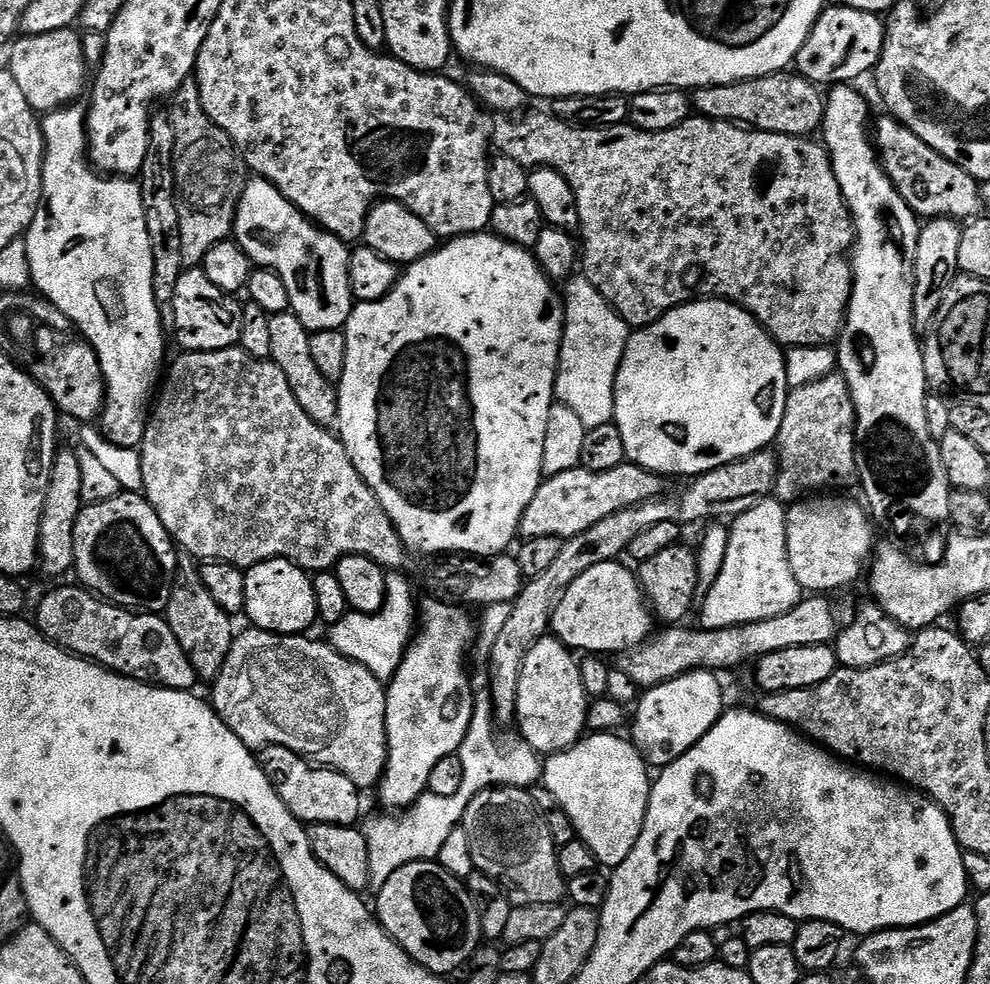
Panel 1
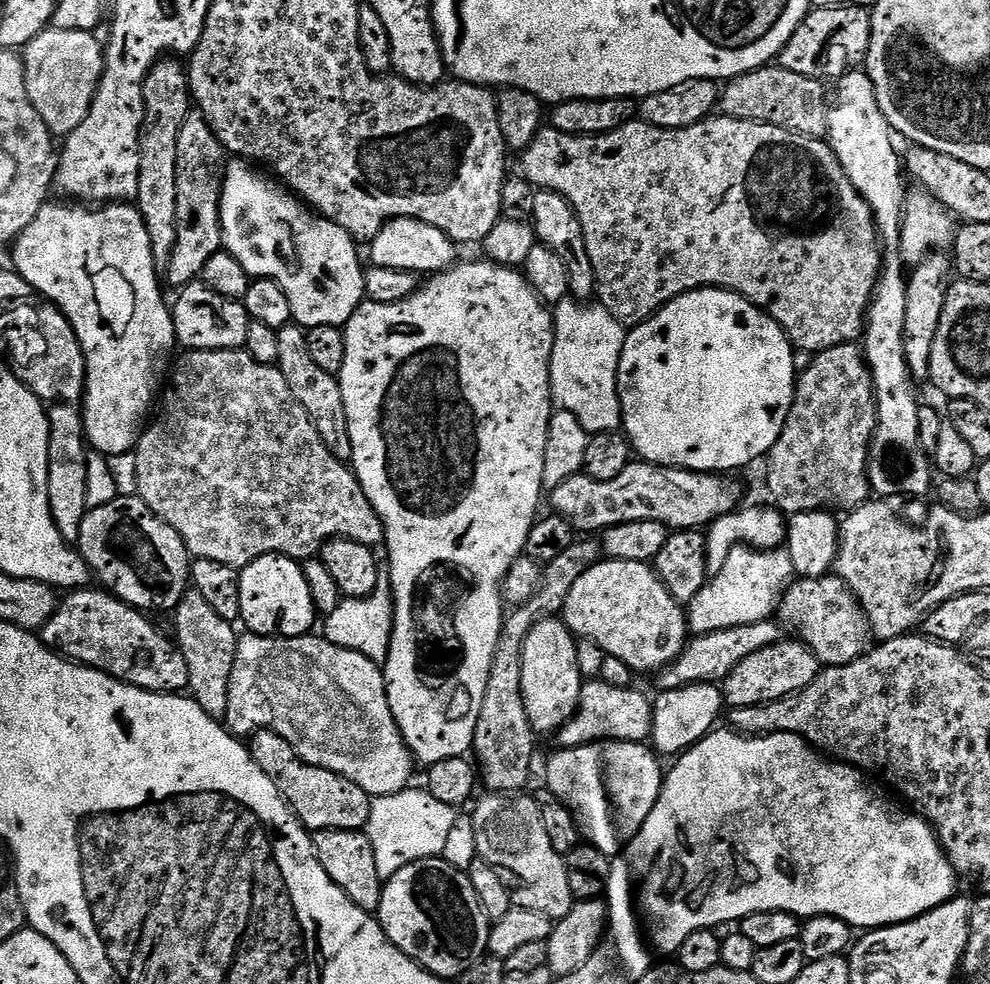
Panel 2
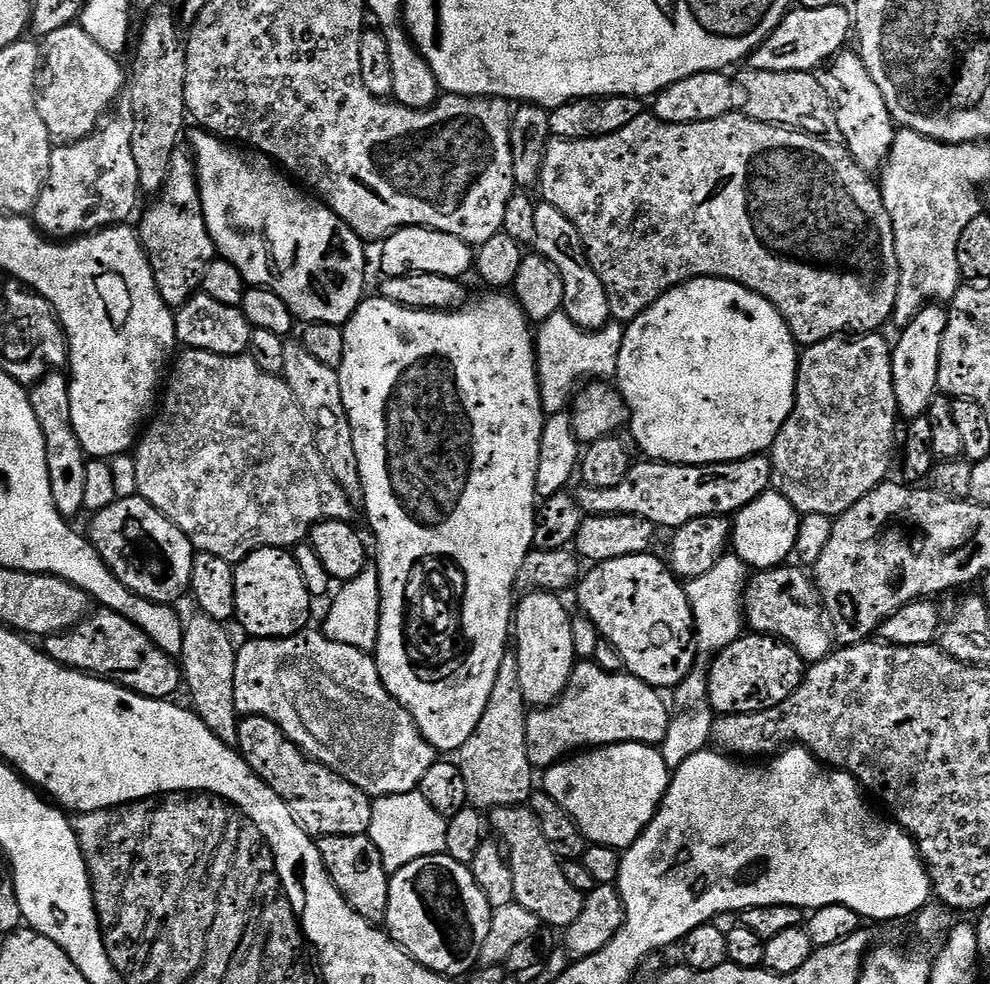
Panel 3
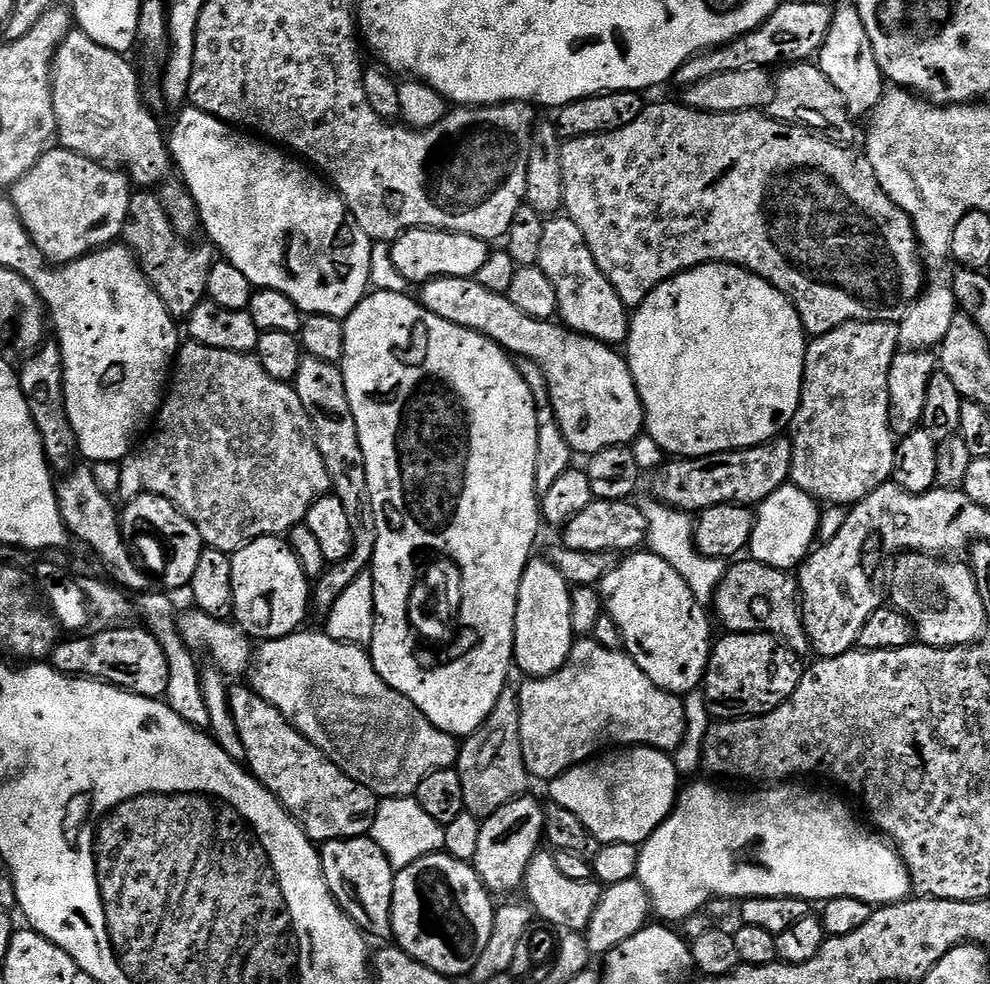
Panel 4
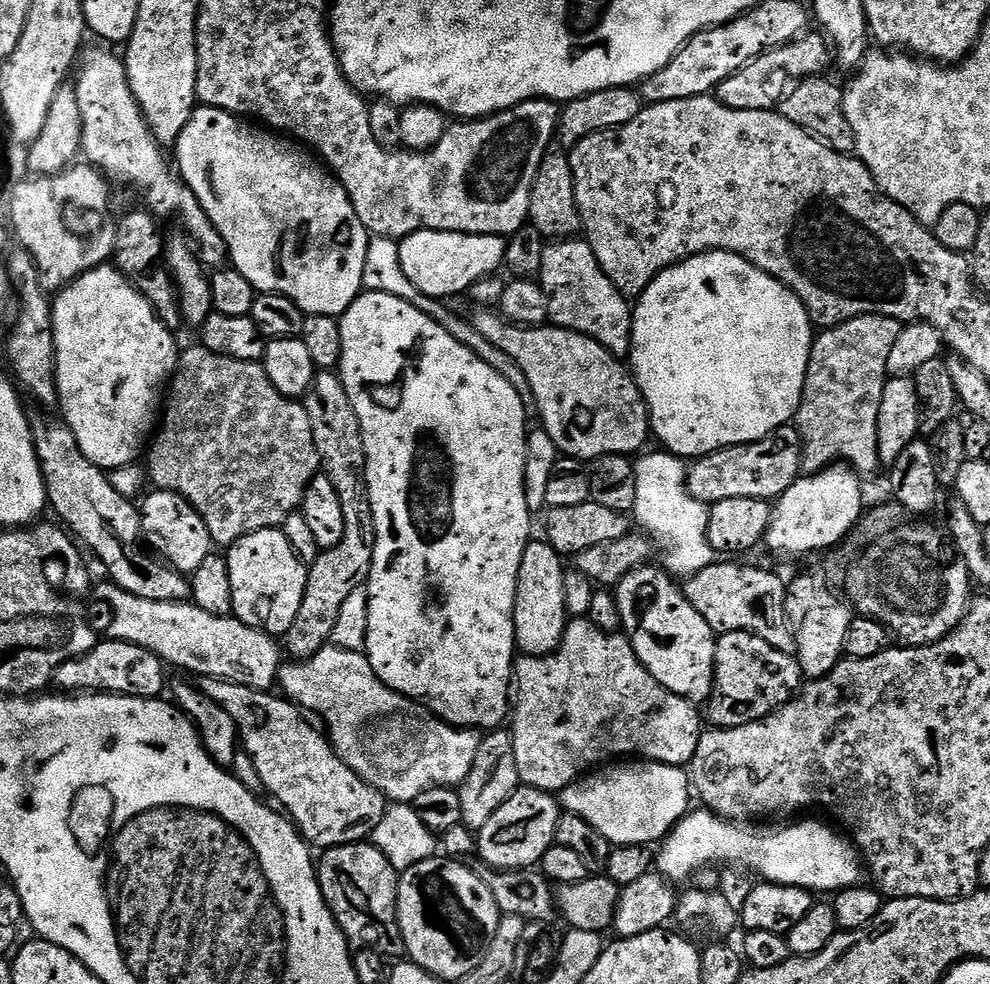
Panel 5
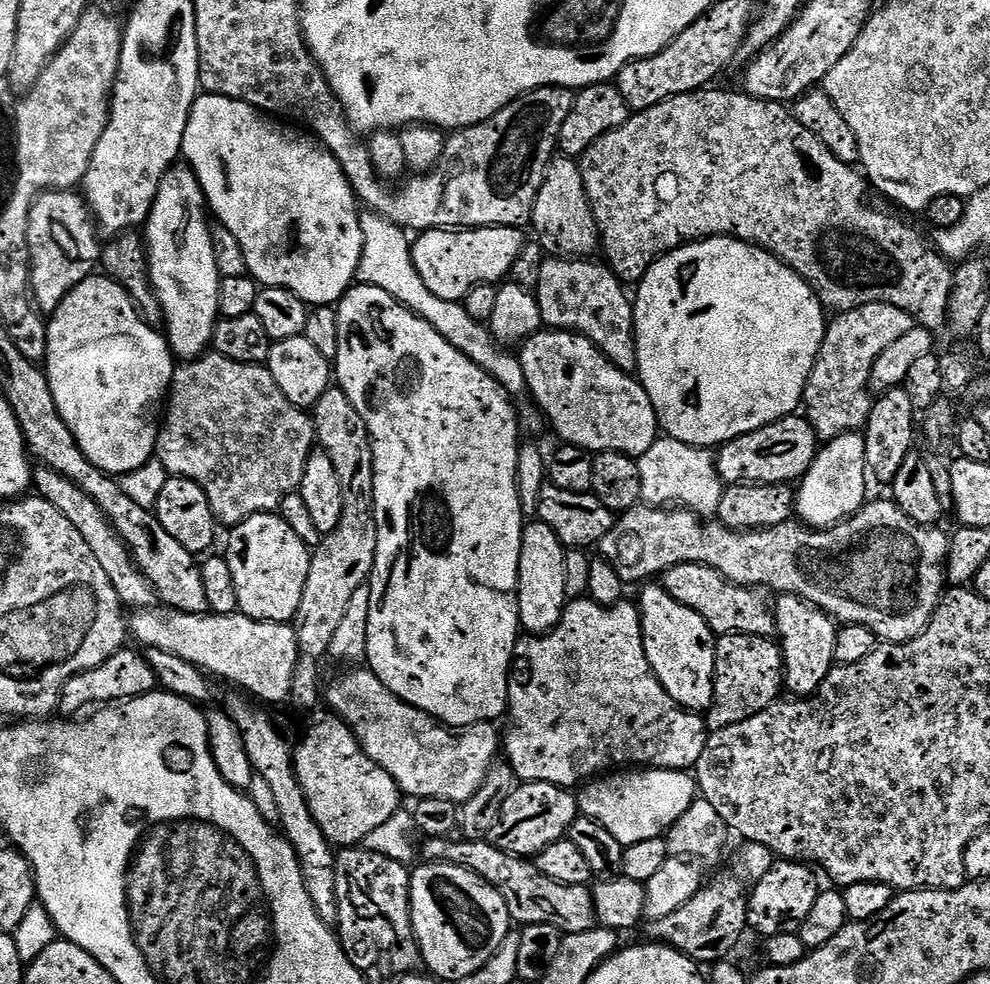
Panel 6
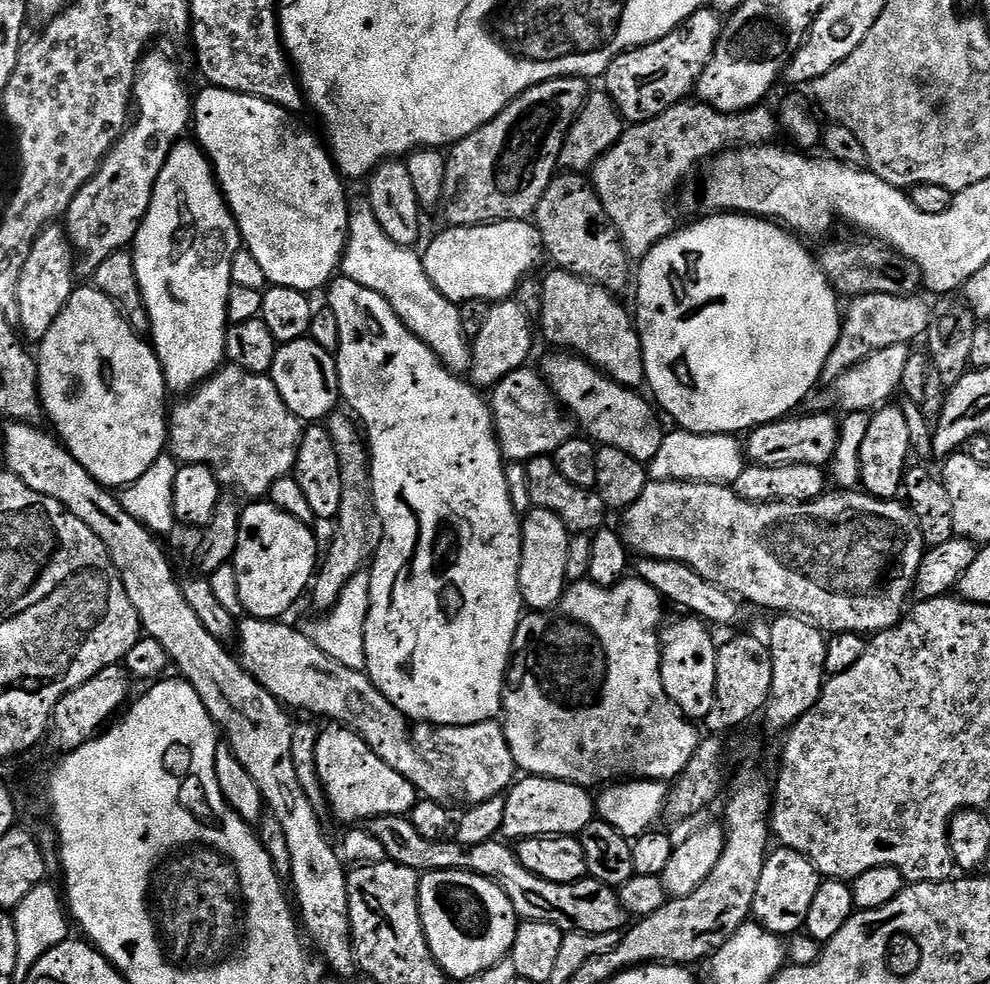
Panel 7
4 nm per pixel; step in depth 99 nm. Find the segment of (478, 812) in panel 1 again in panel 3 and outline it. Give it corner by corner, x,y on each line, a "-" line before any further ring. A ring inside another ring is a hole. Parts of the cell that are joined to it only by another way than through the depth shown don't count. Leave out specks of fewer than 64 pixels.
531,807
494,808
491,809
490,816
492,828
500,832
499,839
506,849
506,859
514,882
515,903
534,913
541,925
553,924
554,927
560,928
559,930
567,930
574,918
582,914
585,893
574,890
574,886
566,882
564,865
550,850

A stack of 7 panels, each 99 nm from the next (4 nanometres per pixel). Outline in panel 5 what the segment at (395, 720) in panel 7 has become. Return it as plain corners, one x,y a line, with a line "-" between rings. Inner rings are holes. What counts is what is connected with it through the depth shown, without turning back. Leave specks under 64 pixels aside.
108,580
97,586
96,596
110,606
112,620
107,635
111,639
140,645
159,656
167,665
194,672
197,677
213,676
261,690
271,689
277,683
282,667
282,648
259,628
246,626
232,616
209,614
187,601
140,599

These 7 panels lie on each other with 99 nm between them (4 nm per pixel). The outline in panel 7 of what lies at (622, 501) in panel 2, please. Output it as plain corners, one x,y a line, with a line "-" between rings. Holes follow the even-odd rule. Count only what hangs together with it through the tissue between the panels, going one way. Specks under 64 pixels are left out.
816,412
813,416
792,414
783,420
775,420
769,424
759,424
747,433
746,456
753,464
762,466
788,466
790,464
827,465
836,455
836,447
840,441
840,425
837,417
827,416
824,412

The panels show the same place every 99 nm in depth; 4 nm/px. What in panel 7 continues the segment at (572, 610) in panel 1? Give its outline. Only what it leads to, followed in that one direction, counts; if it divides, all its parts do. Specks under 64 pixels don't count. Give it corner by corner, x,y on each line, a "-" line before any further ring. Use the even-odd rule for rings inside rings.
699,618
676,620
662,632
660,673
662,686
679,712
693,722
703,721
716,705
716,649
709,625
-
668,628
668,629
667,629

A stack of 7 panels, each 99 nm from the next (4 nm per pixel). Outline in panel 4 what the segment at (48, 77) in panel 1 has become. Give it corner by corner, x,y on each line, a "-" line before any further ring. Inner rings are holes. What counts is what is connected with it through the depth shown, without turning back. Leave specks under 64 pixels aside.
73,30
62,42
52,59
52,101
56,115
58,144
85,156
88,160
99,160
123,170
129,181
137,189
152,190
168,175
173,175
174,161
166,143
165,133
160,133
160,124
152,117
150,109
140,97
140,80
132,69
127,55
120,55
108,50
87,37
87,34

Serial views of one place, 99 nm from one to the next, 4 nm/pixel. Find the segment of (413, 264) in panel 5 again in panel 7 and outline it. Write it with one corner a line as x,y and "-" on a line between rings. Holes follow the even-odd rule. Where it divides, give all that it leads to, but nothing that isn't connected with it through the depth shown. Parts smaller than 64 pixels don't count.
527,219
497,220
491,224
448,226
445,229
445,232
438,233
429,242
428,249
423,249
422,259
430,282
434,282
436,289
457,306
463,304
465,300
499,302
509,299
524,281
524,277
535,269
532,267
539,262
540,256
542,260
540,231
536,229
535,223

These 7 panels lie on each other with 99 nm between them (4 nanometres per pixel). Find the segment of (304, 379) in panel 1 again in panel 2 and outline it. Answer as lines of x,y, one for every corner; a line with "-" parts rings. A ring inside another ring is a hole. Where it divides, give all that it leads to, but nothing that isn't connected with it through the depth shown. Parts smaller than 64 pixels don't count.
293,322
287,324
278,331
278,358
276,364
280,373
286,378
294,398
305,410
308,411
308,417
320,432
320,435
331,437
332,431
336,431
340,438
347,437
348,423
346,422
346,410
342,402
342,390
340,381
337,377
326,374
326,370
321,370
310,358
310,346
308,345
308,334
299,324

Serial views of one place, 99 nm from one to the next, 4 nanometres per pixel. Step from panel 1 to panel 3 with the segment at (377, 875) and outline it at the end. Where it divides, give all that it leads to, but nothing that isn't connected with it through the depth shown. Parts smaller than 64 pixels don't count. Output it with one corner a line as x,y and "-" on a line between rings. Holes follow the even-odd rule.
417,790
375,797
366,834
374,842
384,869
391,874
418,858
441,855
445,851
448,823
445,816
438,814
438,810
434,810
434,806
430,806

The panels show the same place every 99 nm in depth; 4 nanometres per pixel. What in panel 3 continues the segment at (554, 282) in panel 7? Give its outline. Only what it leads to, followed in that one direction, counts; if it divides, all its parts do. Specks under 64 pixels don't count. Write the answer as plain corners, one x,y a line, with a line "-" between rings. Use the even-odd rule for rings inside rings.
540,202
534,210
534,245
539,255
547,258
552,269
560,275
561,286
564,291
564,306
562,311
568,315
570,322
574,322
586,332
598,332
612,320
610,302
606,298
606,290
594,274
587,256
584,255
584,243
580,241
578,230
562,210

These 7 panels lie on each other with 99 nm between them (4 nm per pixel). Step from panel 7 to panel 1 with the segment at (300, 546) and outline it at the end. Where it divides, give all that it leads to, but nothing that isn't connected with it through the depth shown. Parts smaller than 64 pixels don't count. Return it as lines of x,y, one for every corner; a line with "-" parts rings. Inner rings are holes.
267,560
261,564
255,564
253,568
245,571
246,578
246,606
244,612
252,619
255,627
264,632
274,632
277,636
298,636
307,633
312,623
316,624
318,617
316,612
315,594
312,589
312,580
309,573
298,565
288,560

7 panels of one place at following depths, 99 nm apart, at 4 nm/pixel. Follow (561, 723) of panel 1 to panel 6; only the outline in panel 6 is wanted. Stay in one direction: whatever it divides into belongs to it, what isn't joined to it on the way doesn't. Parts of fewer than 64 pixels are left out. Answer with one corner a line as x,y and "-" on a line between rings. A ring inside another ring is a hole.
539,522
525,523
516,587
520,626
525,633
551,632
554,625
562,618
570,600
566,594
565,555
566,549
563,542
558,538
558,534
554,534
554,530
550,530
550,526

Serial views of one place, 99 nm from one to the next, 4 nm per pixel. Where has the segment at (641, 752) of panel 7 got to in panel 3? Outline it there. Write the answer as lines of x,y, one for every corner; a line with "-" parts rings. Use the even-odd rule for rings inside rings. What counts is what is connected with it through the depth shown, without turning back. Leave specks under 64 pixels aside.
580,662
576,667
572,669
572,676
568,679
568,685
565,686
563,694
556,700
555,703
541,707
539,710
532,710
527,713
524,721
524,740
528,744
528,757
532,763
533,769
547,770
552,765
559,763
565,758
571,757
574,750
589,750
602,748
607,744
618,743
644,743
655,746
660,746
667,736
668,725
670,721
670,713
668,714
668,708
664,705
664,700
657,689
650,687
646,682
642,682
638,677
629,674
627,671
621,672
607,672
597,665
595,662

